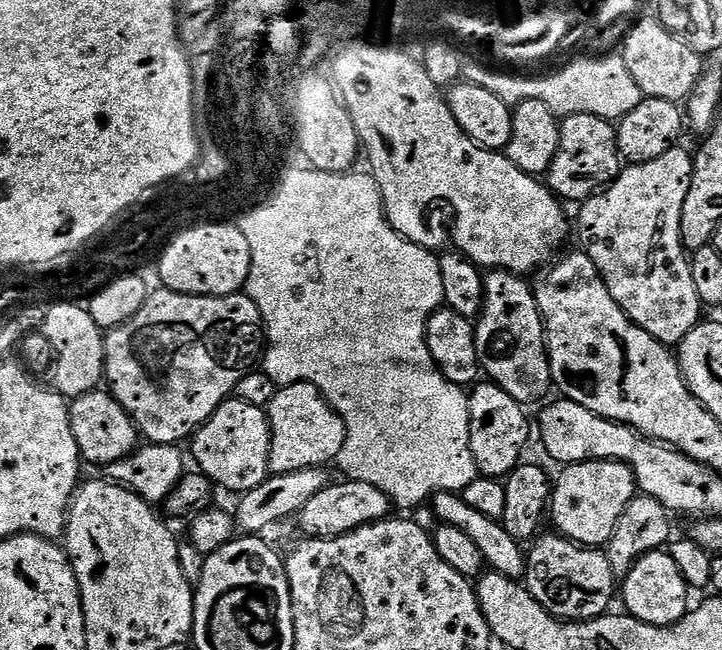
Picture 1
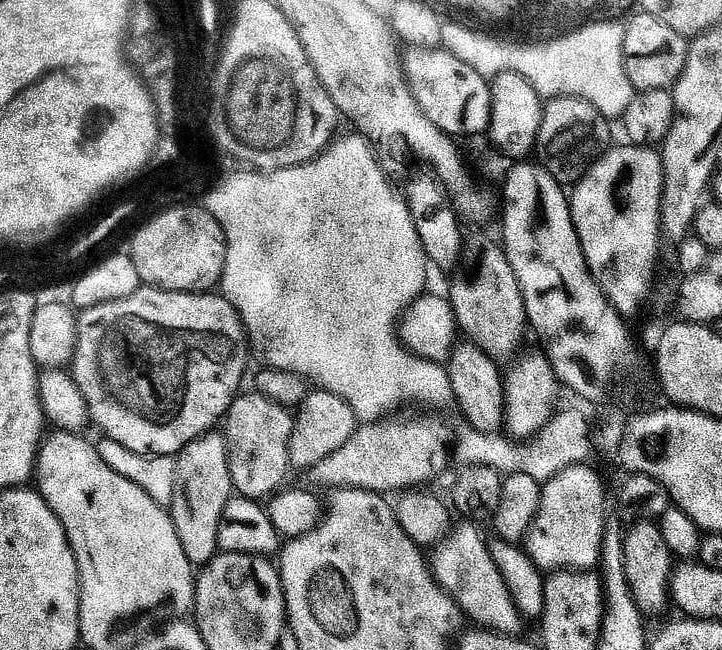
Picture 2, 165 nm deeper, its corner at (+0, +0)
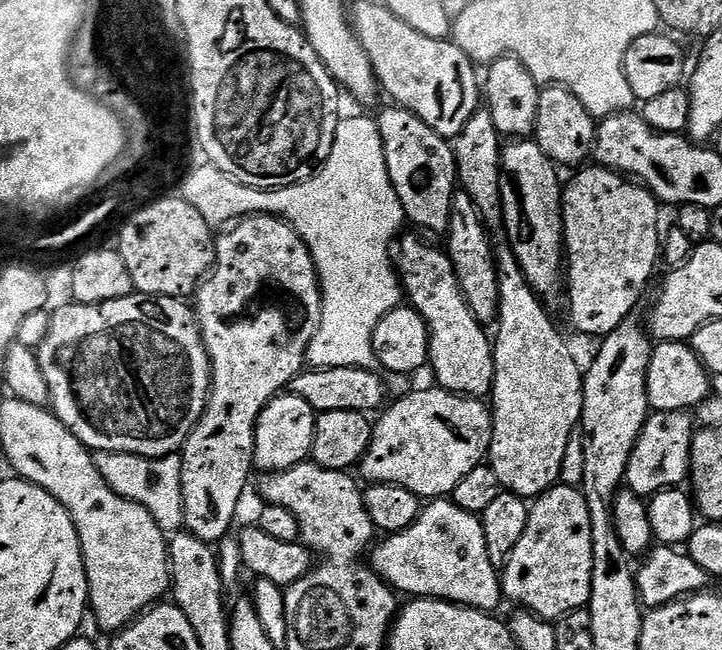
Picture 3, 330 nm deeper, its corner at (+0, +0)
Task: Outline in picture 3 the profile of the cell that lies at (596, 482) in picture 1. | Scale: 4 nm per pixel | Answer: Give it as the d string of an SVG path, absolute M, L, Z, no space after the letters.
M560 482L531 501L526 522L526 534L522 534L518 546L514 546L514 554L510 554L510 562L502 569L502 592L507 599L509 596L523 611L549 622L559 622L569 616L571 612L587 609L588 601L592 598L592 531L590 530L590 510L586 506L586 498L579 487L568 487Z

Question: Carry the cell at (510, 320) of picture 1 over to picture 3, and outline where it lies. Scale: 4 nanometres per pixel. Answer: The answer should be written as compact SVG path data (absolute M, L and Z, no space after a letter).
M463 190L452 193L452 217L446 239L448 239L448 245L446 245L448 257L452 260L458 286L470 310L478 317L481 324L491 325L499 314L499 282L493 256L493 241L470 194Z

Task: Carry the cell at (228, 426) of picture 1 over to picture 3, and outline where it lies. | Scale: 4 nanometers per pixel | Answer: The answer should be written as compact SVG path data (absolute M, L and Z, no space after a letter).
M291 394L275 396L264 407L256 423L252 459L255 471L268 472L264 474L288 472L294 466L305 463L312 455L317 415L310 402L306 402L306 398L298 398Z

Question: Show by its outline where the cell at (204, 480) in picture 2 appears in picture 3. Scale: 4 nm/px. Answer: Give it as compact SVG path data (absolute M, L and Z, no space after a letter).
M257 214L233 223L227 230L215 237L216 262L212 265L210 275L201 283L195 293L194 311L200 322L200 337L204 340L204 348L208 351L208 359L212 362L212 391L208 397L208 407L196 429L188 436L182 449L180 460L180 477L182 478L182 506L184 507L184 528L194 538L213 546L229 539L232 523L236 520L236 511L240 508L240 499L244 496L244 487L248 484L248 475L253 475L254 465L254 434L256 423L266 407L275 396L281 395L291 385L292 379L299 376L306 368L308 347L320 325L320 276L316 273L316 263L312 260L310 250L304 245L304 239L292 229L291 224L275 216Z

